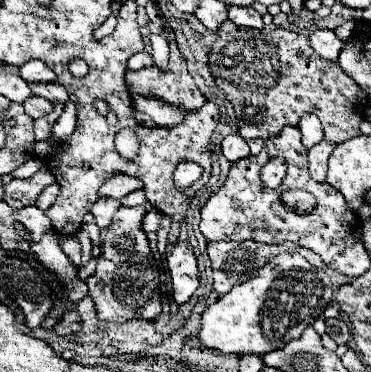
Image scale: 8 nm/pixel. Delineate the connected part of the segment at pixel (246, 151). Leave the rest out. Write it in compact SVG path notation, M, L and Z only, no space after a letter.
M232 134L232 136L226 136L226 138L222 140L222 154L224 154L230 162L238 162L240 158L250 156L250 148L248 148L246 140L244 140L240 134Z

